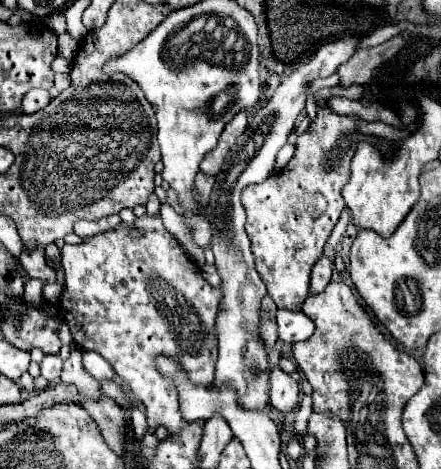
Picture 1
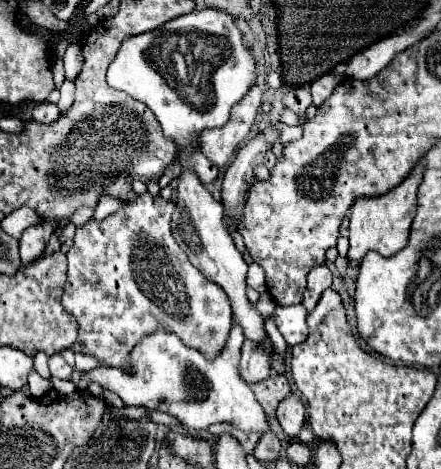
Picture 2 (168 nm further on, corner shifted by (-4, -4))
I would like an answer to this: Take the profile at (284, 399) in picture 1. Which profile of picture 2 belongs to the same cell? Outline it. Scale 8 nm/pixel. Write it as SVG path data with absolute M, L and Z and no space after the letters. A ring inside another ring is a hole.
M289 395L289 399L281 401L277 409L277 421L289 437L297 437L305 425L305 405L297 395Z

